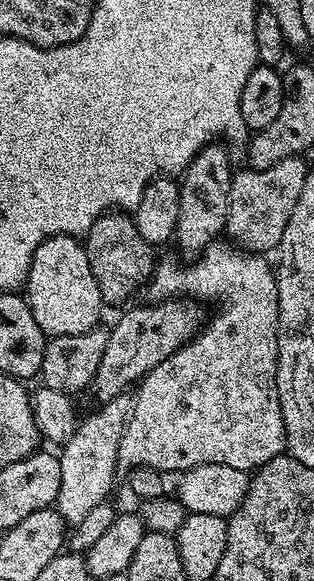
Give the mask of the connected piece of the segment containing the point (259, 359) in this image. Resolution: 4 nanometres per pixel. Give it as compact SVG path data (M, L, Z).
M229 241L221 242L210 243L209 247L202 251L196 259L186 262L184 264L186 267L180 267L177 263L158 262L151 278L148 280L147 292L149 291L148 298L150 300L160 301L170 297L188 297L198 301L214 299L221 306L221 312L214 319L212 316L184 347L179 348L171 357L167 357L167 361L155 365L155 369L151 369L145 374L144 379L140 380L139 386L136 388L136 390L138 389L137 396L134 394L131 399L129 421L126 423L125 432L119 441L118 468L132 469L142 466L150 467L162 473L170 473L169 471L184 473L192 467L204 463L214 463L215 465L229 465L234 469L252 473L286 450L285 426L283 425L283 413L279 405L279 389L277 388L277 322L279 321L277 277L271 263L269 267L268 261L265 260L268 258L264 254L242 251L240 247Z

